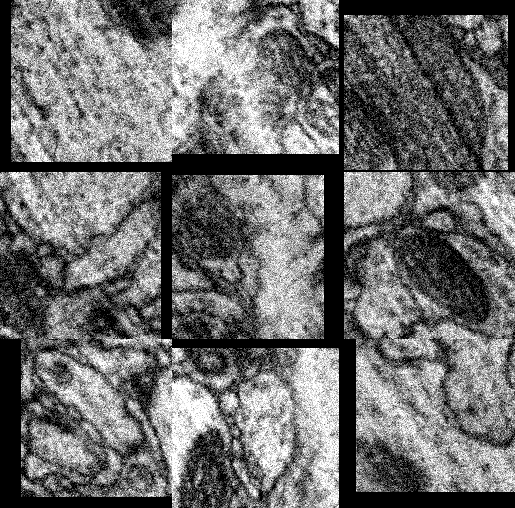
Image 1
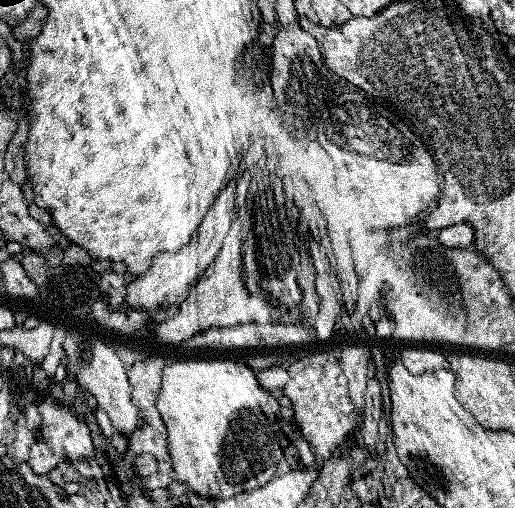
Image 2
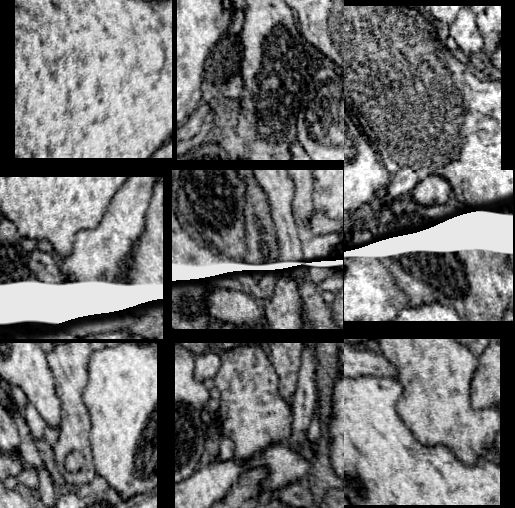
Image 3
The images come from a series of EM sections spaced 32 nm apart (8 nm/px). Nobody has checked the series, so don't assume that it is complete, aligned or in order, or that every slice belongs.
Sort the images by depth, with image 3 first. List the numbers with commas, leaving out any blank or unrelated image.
3, 2, 1

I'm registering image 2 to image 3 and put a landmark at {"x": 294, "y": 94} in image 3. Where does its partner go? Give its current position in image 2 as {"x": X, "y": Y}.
{"x": 317, "y": 109}

